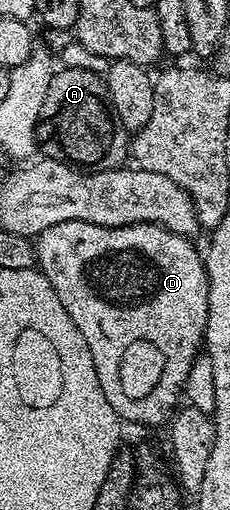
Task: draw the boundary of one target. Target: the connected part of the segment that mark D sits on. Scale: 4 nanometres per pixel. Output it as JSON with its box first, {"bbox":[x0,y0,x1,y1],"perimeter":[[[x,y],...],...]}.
{"bbox":[35,222,209,426],"perimeter":[[[64,222],[47,228],[36,235],[35,249],[37,266],[48,280],[49,286],[55,288],[57,302],[63,304],[65,317],[75,320],[75,328],[87,340],[87,348],[91,352],[91,360],[95,364],[95,376],[99,376],[99,388],[103,388],[103,396],[107,396],[107,404],[115,408],[118,419],[138,422],[141,426],[157,426],[160,422],[170,421],[171,415],[178,409],[183,398],[185,381],[191,372],[199,351],[205,341],[205,325],[209,315],[209,277],[205,271],[205,259],[202,251],[193,247],[190,239],[179,236],[175,232],[167,232],[161,226],[151,224],[135,224],[134,226],[100,226],[86,222]]]}

